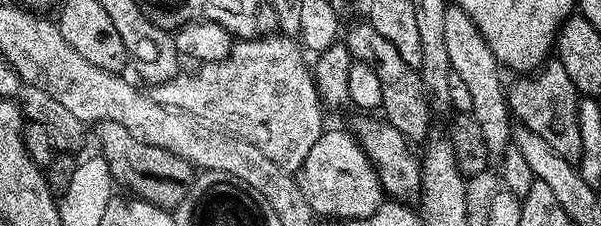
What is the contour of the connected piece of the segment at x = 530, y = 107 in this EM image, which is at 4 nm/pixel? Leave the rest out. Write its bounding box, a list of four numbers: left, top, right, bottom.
[506,60,582,164]

